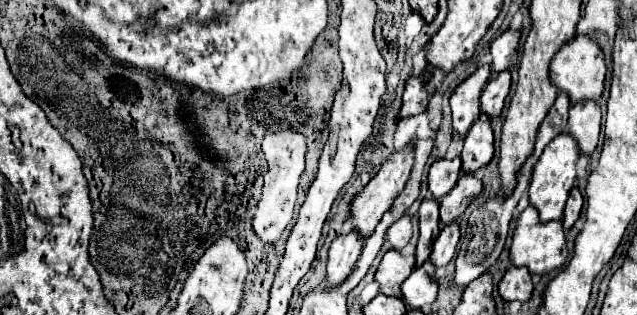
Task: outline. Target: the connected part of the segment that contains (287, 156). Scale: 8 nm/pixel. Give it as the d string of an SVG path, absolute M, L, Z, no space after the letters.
M279 131L279 133L267 133L263 139L263 151L269 163L269 171L265 173L265 185L261 201L257 203L257 211L253 217L253 231L261 239L261 243L275 243L287 225L293 219L293 207L297 199L297 187L299 177L305 169L305 139L303 135L295 131Z

